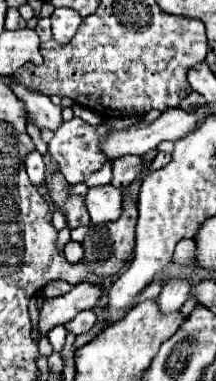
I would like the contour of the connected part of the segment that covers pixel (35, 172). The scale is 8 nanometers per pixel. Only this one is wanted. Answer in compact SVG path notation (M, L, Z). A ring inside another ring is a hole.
M32 151L28 153L26 161L24 161L24 167L26 167L26 173L32 181L32 185L40 185L44 181L44 161L42 161L42 155L38 151Z

